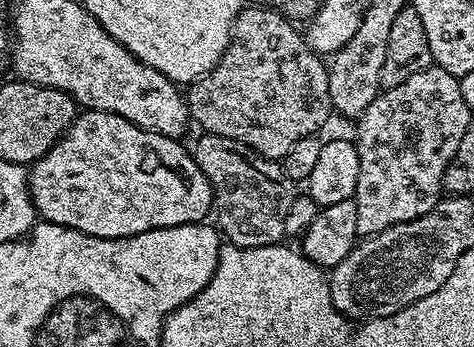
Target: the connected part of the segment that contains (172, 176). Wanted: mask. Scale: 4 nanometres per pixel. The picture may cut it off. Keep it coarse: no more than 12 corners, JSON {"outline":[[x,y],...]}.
{"outline":[[85,110],[29,170],[33,207],[100,238],[205,222],[178,139]]}

